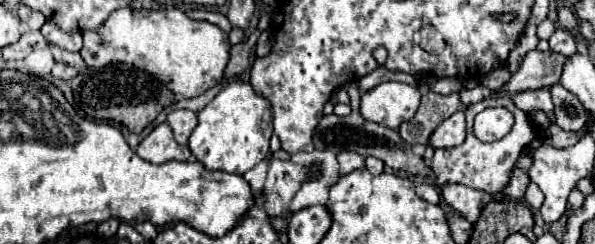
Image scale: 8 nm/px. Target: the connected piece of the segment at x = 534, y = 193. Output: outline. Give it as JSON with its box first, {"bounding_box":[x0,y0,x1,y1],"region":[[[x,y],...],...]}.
{"bounding_box":[524,183,544,209],"region":[[[530,183],[530,185],[528,185],[526,195],[524,195],[524,201],[526,201],[530,207],[534,207],[534,209],[538,209],[538,207],[542,205],[544,195],[542,195],[542,191],[536,187],[536,183]]]}

